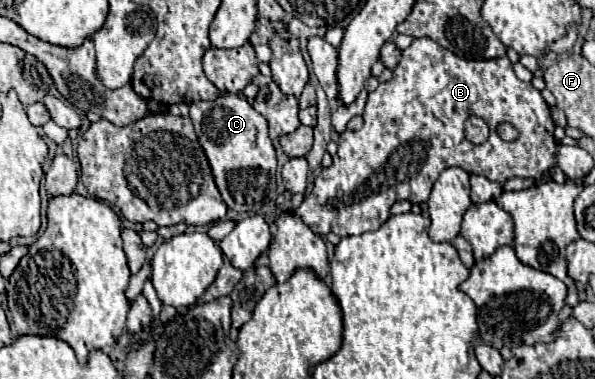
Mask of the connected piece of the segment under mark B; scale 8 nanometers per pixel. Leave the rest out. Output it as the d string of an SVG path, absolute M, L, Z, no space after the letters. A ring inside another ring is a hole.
M418 38L402 52L402 58L394 70L394 78L382 82L374 92L368 94L362 116L362 130L342 132L338 138L338 166L324 168L314 182L314 190L296 208L296 214L304 220L304 224L308 224L310 230L320 236L334 232L344 238L378 230L390 218L390 208L396 200L408 200L412 204L426 202L442 170L452 166L460 166L468 174L480 174L492 182L504 182L516 176L532 178L534 186L550 182L552 170L556 168L558 144L554 140L556 126L550 106L532 84L516 78L508 56L486 62L470 62L450 54L450 50L438 46L430 38ZM470 114L482 116L490 128L490 138L484 144L472 144L464 136L464 122ZM500 122L510 122L520 132L520 136L514 142L502 140L496 132Z

